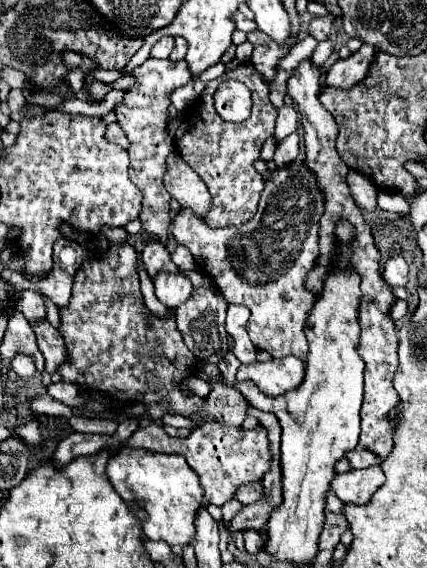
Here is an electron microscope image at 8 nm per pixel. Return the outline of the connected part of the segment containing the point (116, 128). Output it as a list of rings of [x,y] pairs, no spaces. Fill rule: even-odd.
[[[115,122],[115,124],[109,124],[109,130],[107,130],[107,136],[111,142],[121,142],[121,146],[127,150],[129,148],[129,138],[125,136],[123,128]]]

